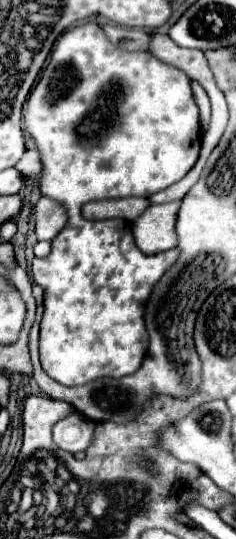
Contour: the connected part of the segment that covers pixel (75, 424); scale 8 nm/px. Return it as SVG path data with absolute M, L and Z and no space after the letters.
M72 413L54 425L52 435L54 435L54 443L60 449L78 453L78 451L86 451L86 447L90 445L92 431L94 431L92 419L86 419L80 413Z

